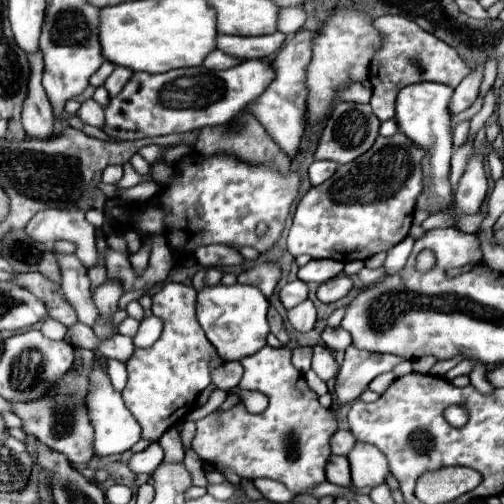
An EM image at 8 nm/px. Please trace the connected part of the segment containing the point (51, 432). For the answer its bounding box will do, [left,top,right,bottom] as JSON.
[12,349,94,463]

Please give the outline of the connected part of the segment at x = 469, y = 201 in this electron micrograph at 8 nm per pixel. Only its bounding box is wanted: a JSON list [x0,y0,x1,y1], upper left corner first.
[456,153,488,215]

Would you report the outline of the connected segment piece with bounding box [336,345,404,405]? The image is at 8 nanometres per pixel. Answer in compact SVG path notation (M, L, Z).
M350 345L336 377L336 405L346 405L358 399L374 377L392 371L394 365L400 361L404 359L396 355L372 353Z

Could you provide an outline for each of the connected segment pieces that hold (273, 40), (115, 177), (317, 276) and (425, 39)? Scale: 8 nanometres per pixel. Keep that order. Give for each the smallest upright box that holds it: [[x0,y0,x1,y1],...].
[[218,31,286,59],[102,165,122,183],[298,259,344,283],[370,15,472,121]]

